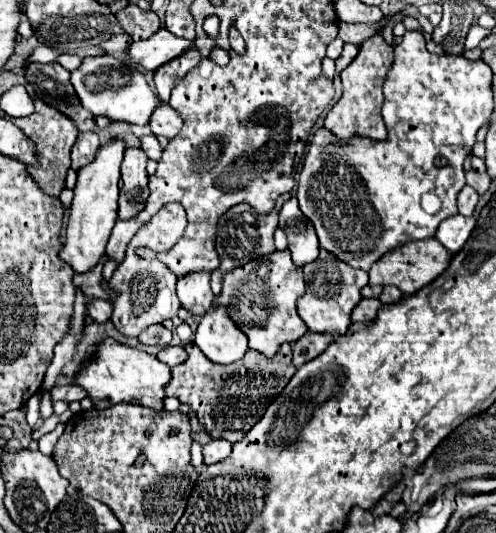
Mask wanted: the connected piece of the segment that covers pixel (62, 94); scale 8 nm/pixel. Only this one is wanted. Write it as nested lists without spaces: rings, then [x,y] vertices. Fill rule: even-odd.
[[[30,64],[26,68],[28,82],[34,86],[34,92],[40,100],[54,106],[58,112],[68,116],[78,132],[98,132],[94,116],[80,104],[74,86],[70,82],[70,72],[60,64]]]

